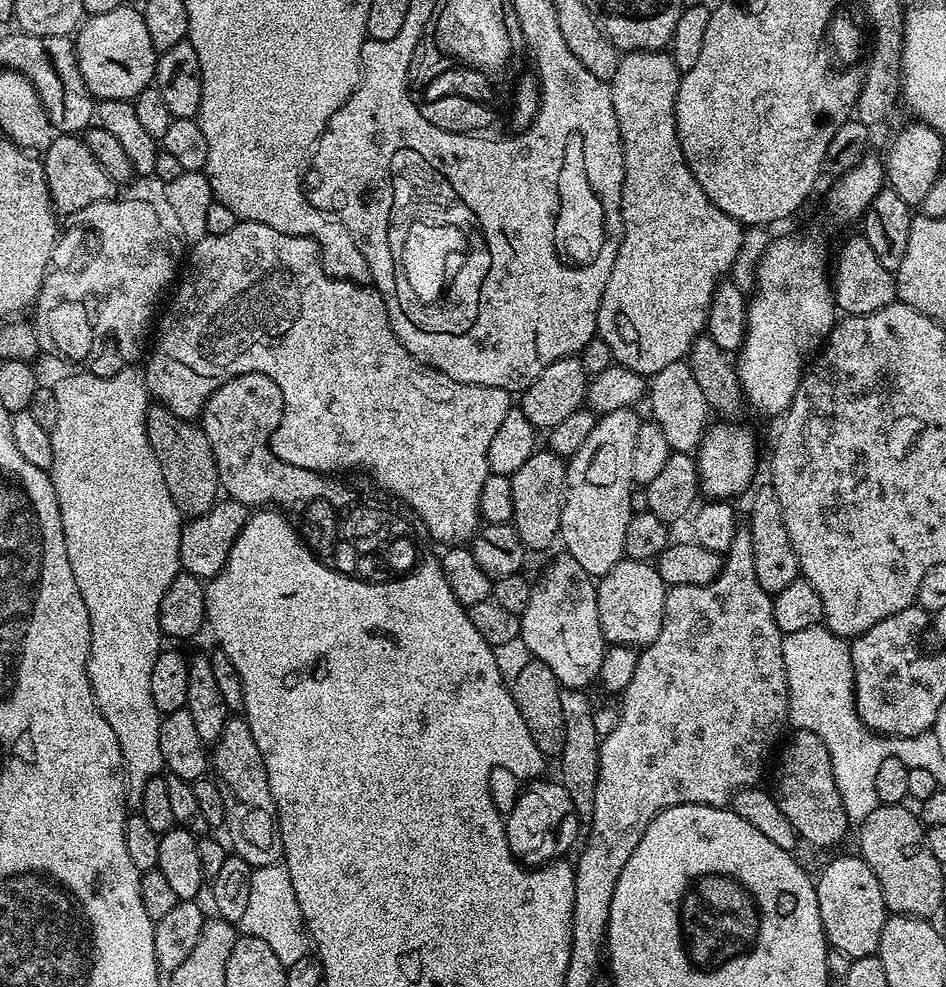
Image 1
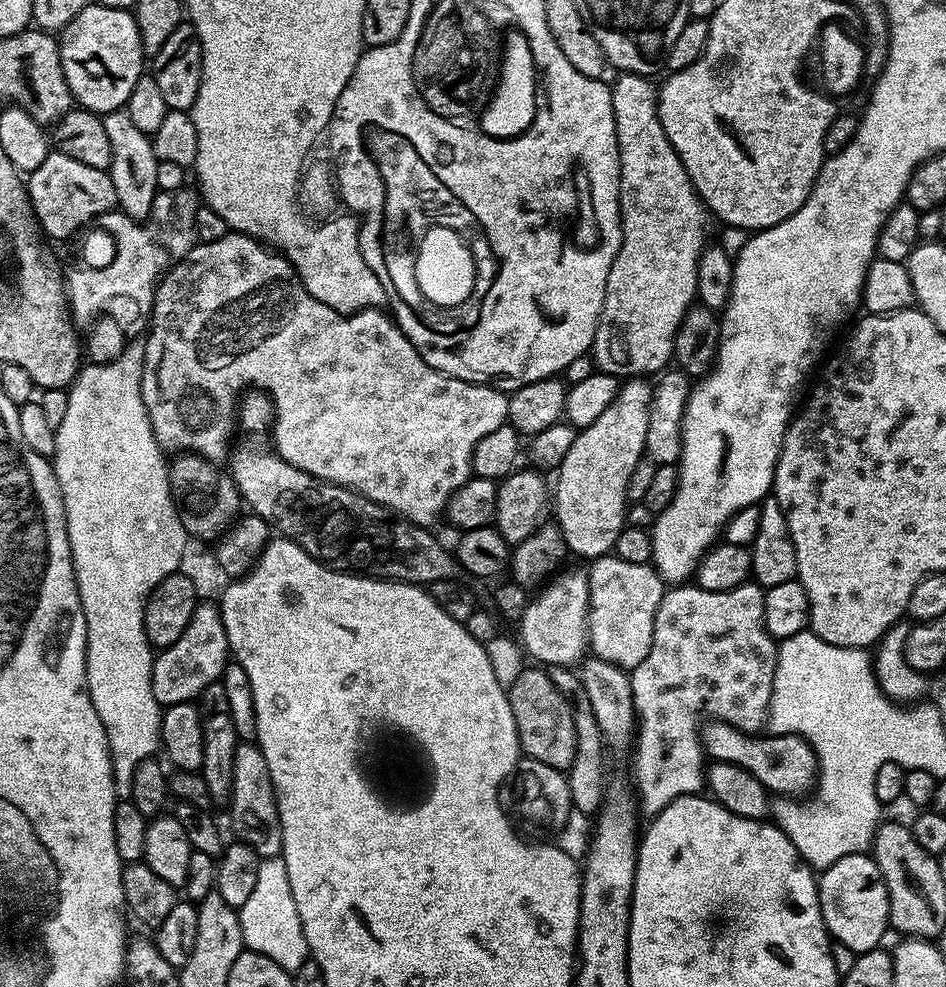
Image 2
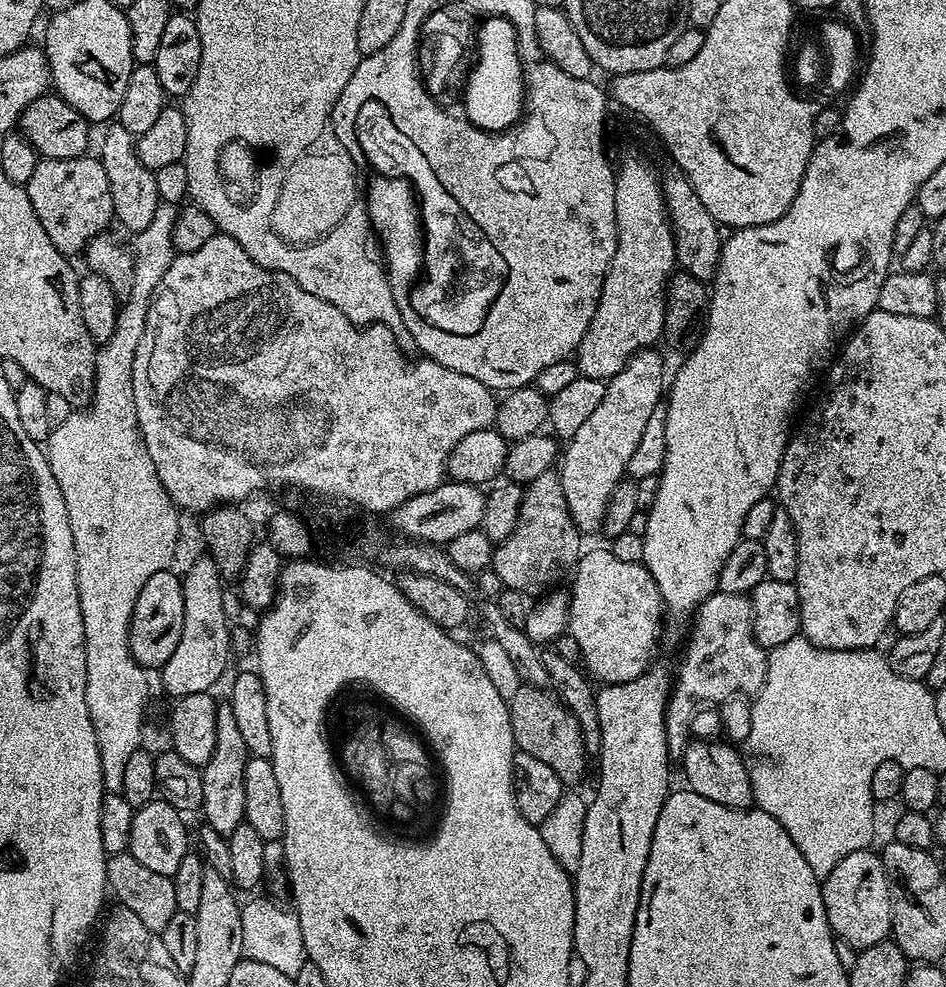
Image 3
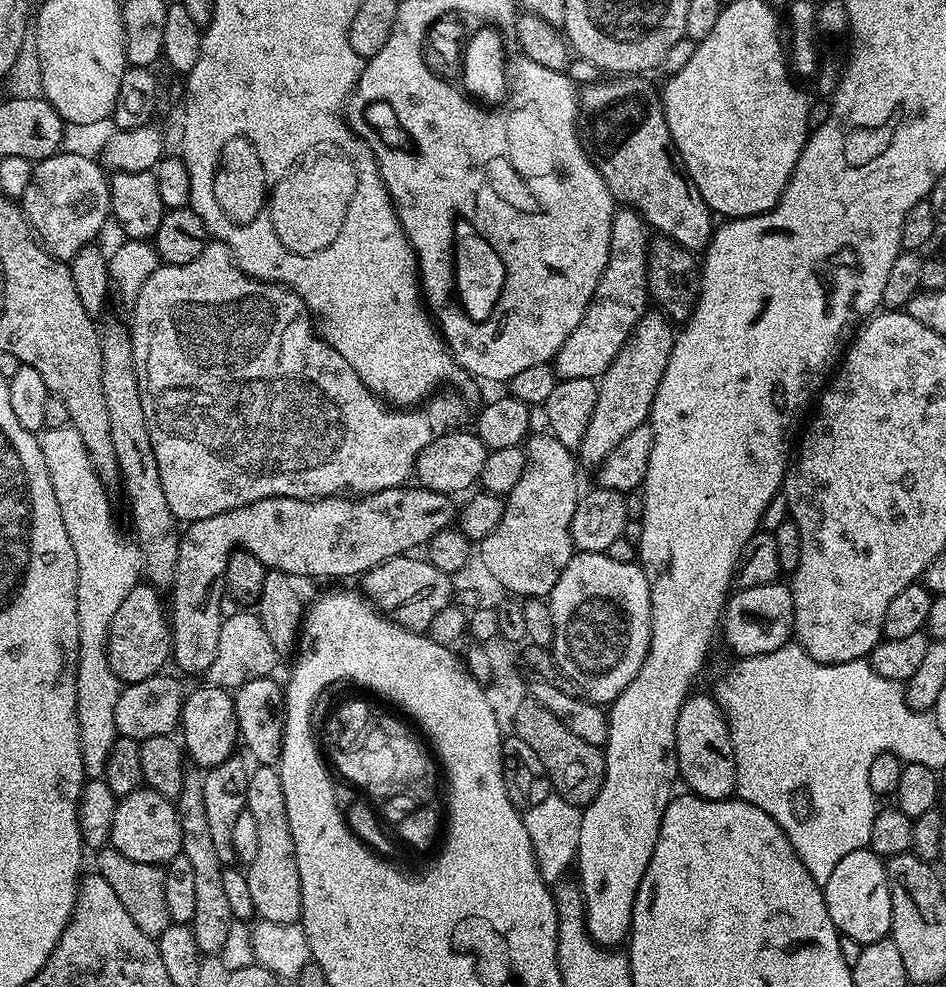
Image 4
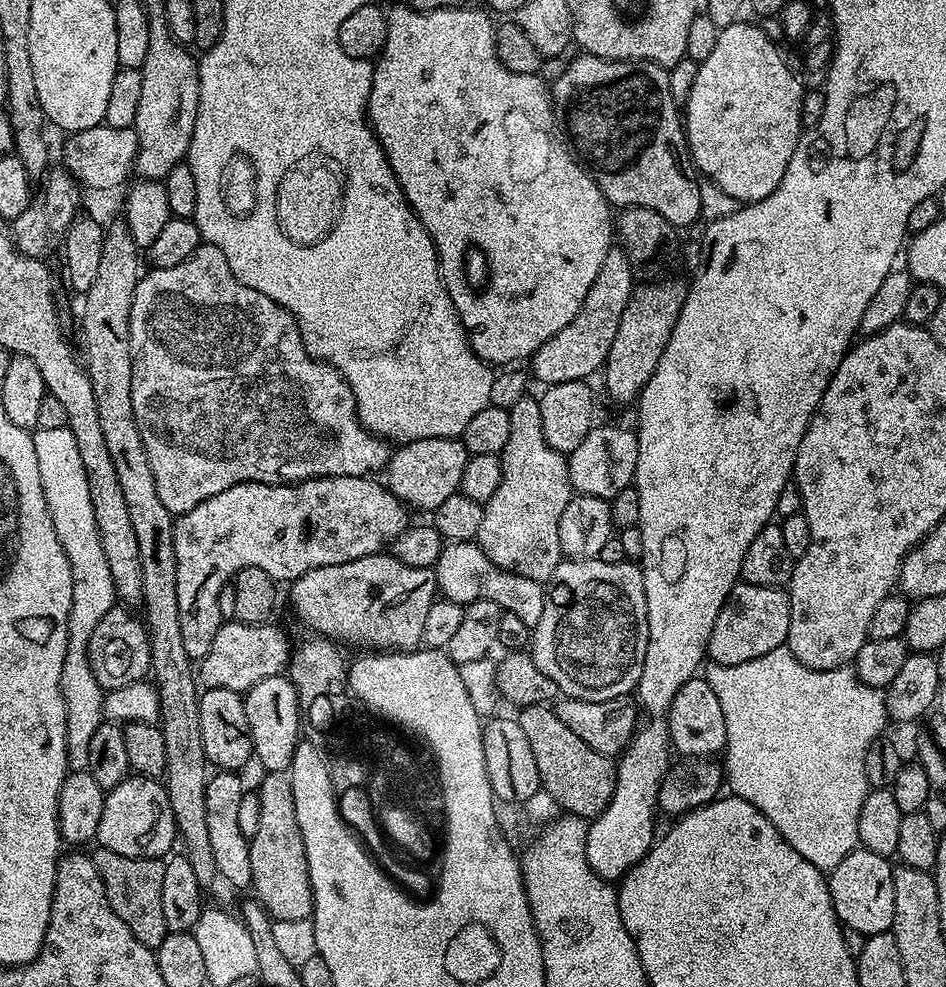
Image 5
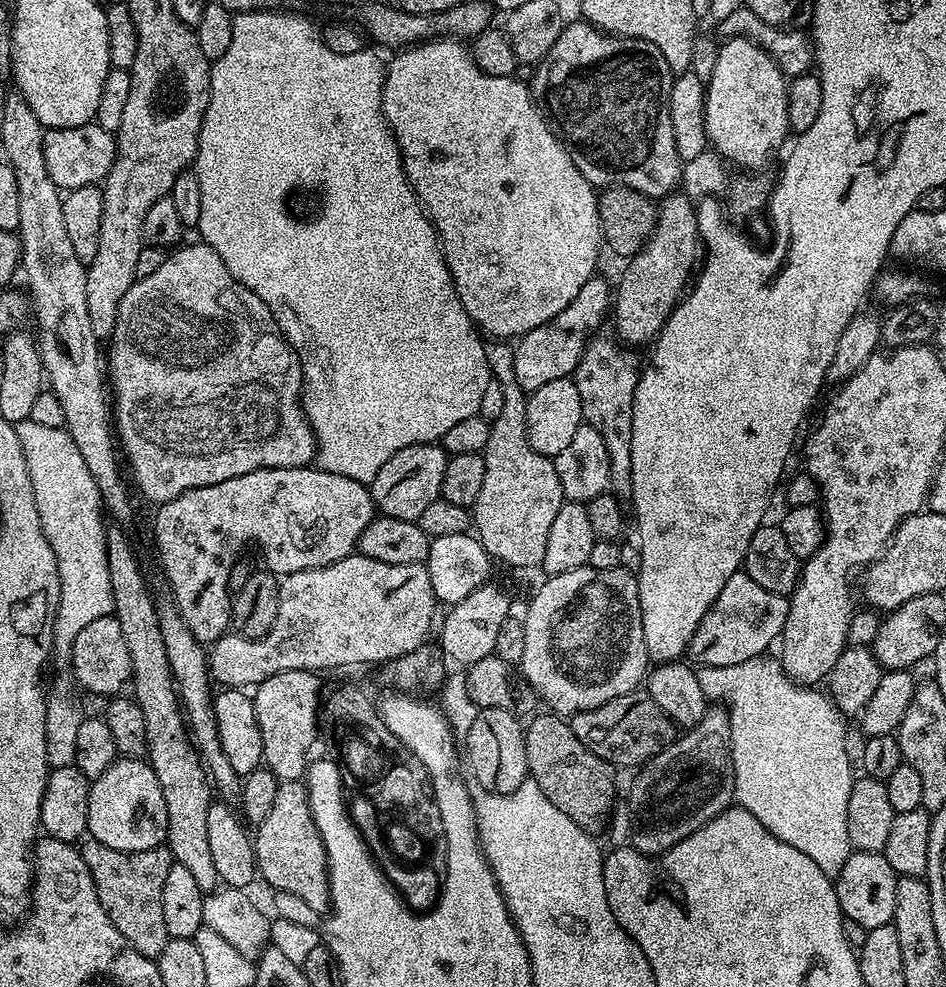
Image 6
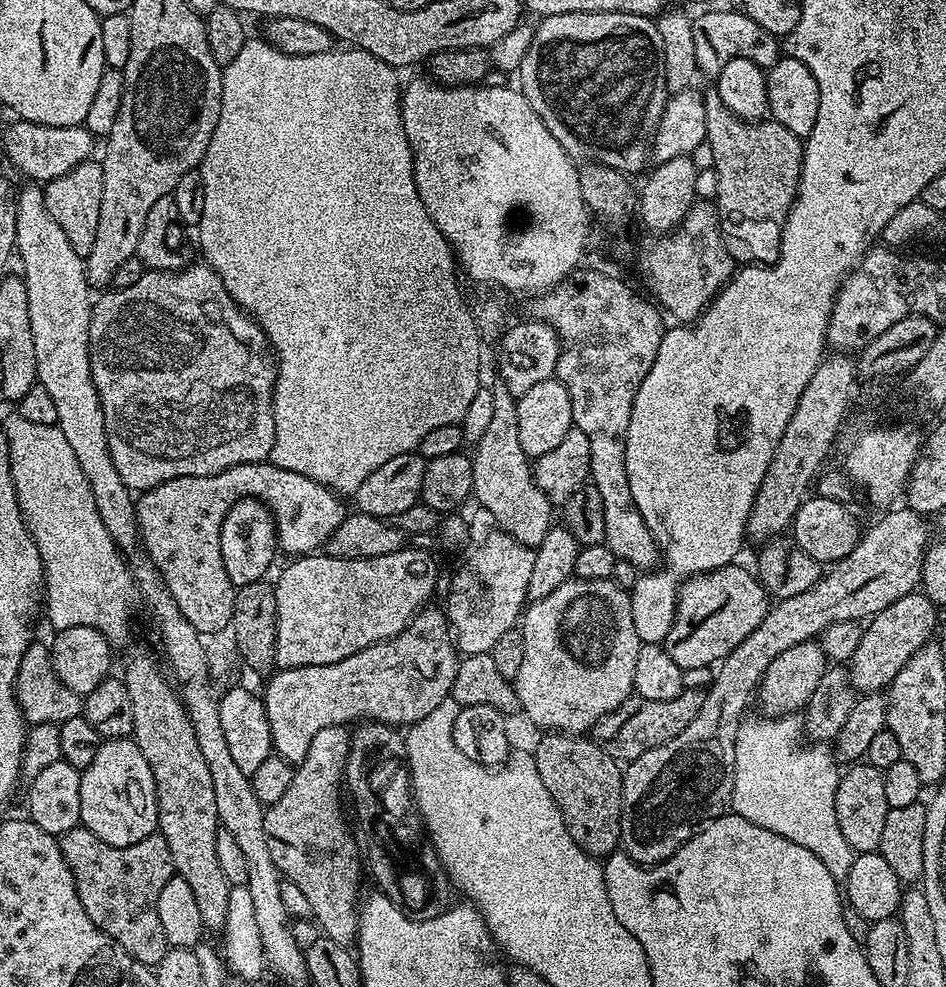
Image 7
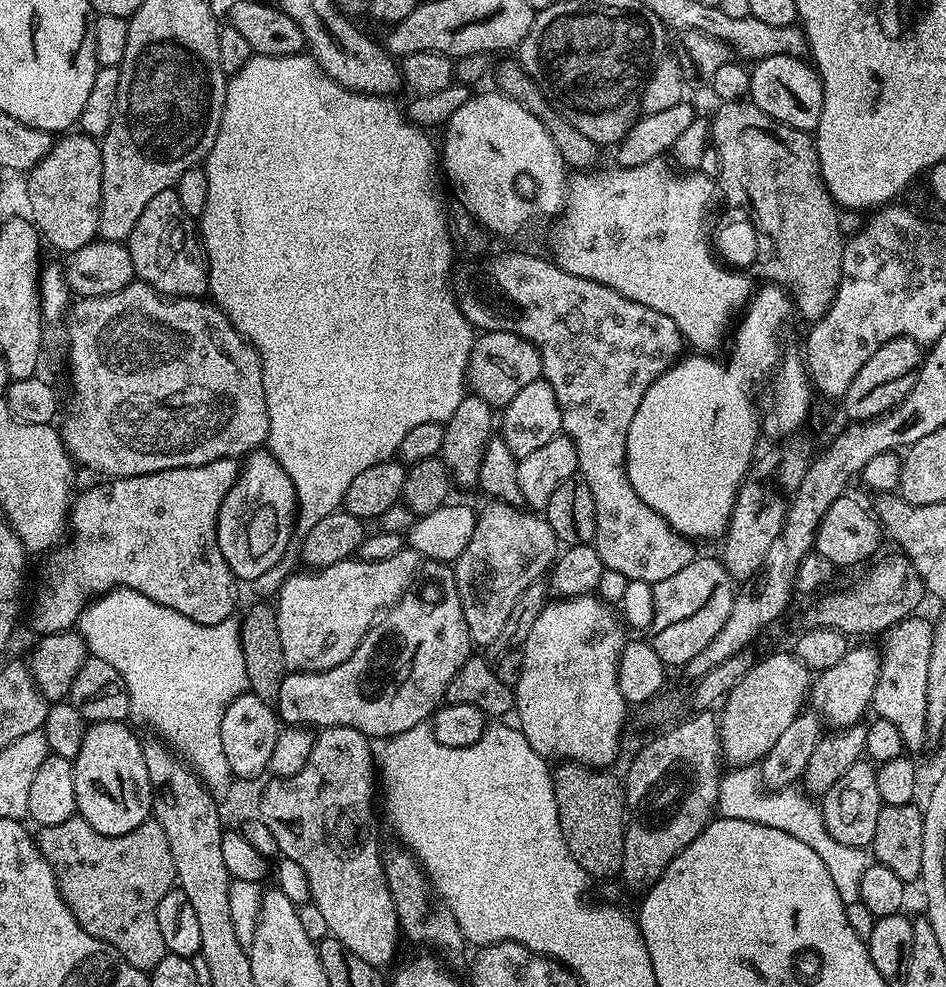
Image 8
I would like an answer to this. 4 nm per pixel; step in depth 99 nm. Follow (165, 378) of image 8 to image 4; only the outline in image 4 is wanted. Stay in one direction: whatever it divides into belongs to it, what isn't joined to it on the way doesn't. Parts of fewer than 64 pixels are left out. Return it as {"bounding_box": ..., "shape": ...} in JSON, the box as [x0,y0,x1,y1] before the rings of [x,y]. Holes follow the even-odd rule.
{"bounding_box":[130,242,464,522],"shape":[[[209,242],[202,250],[202,254],[198,254],[198,258],[194,258],[194,262],[186,262],[185,264],[161,263],[160,267],[154,270],[154,274],[150,274],[150,278],[146,278],[146,282],[142,282],[142,290],[138,290],[138,298],[130,305],[130,312],[132,312],[132,324],[130,323],[132,367],[136,369],[138,374],[138,394],[142,394],[142,410],[146,414],[146,430],[150,430],[150,446],[154,446],[154,458],[158,461],[158,478],[162,482],[162,490],[166,494],[166,502],[170,502],[170,510],[176,515],[177,521],[191,522],[193,520],[201,520],[202,518],[214,518],[214,514],[229,512],[235,508],[241,508],[271,496],[285,496],[286,498],[298,498],[299,500],[321,500],[323,496],[339,496],[341,494],[351,494],[353,497],[368,496],[372,492],[398,488],[407,485],[413,479],[418,454],[422,454],[422,450],[426,446],[430,446],[430,442],[434,442],[434,438],[438,438],[443,432],[451,432],[461,427],[460,419],[463,418],[464,412],[460,409],[460,404],[454,397],[447,396],[444,393],[447,391],[437,391],[429,396],[427,400],[423,401],[422,406],[389,406],[380,397],[375,396],[364,385],[362,378],[358,378],[358,374],[354,374],[354,369],[350,367],[350,362],[346,362],[346,358],[342,358],[342,354],[338,354],[338,350],[331,348],[323,335],[318,334],[317,325],[316,328],[312,325],[314,317],[309,312],[304,299],[293,288],[287,288],[285,284],[272,284],[269,280],[255,280],[254,277],[247,276],[236,265],[232,251],[225,244]]]}

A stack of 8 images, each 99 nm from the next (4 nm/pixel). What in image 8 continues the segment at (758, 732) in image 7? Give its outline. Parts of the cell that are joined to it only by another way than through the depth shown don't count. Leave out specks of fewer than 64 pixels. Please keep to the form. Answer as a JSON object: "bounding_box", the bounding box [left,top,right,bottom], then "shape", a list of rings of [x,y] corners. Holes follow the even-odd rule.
{"bounding_box":[716,766,870,905],"shape":[[[736,766],[728,771],[720,777],[716,803],[716,812],[721,817],[742,818],[742,822],[758,822],[758,826],[774,826],[774,830],[782,830],[782,834],[798,838],[798,842],[810,846],[810,850],[822,858],[822,866],[826,866],[838,890],[838,898],[842,898],[844,905],[860,900],[862,874],[866,874],[870,863],[867,847],[855,848],[838,842],[824,825],[821,805],[807,791],[796,786],[765,790],[758,779],[757,769],[752,766]]]}

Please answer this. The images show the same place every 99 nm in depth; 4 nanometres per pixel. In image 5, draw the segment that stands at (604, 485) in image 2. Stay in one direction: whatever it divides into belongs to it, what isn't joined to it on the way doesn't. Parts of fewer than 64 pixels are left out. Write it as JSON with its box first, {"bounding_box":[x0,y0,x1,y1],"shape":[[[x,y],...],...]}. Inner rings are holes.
{"bounding_box":[602,279,688,405],"shape":[[[664,279],[644,282],[641,288],[639,285],[633,291],[630,302],[626,302],[626,310],[622,310],[618,334],[614,334],[610,354],[602,369],[605,390],[620,404],[631,405],[639,397],[646,382],[650,382],[650,374],[654,374],[658,358],[662,358],[662,350],[666,350],[666,342],[670,342],[674,322],[678,322],[682,302],[688,293],[688,284],[685,281]]]}

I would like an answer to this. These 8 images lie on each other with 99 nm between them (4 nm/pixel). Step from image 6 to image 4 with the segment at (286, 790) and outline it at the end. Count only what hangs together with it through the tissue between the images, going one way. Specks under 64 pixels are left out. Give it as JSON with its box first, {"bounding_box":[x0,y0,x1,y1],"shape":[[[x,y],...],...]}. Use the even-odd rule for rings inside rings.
{"bounding_box":[246,764,302,924],"shape":[[[256,764],[249,771],[246,811],[254,817],[258,829],[258,851],[254,862],[246,865],[250,898],[254,898],[256,916],[266,922],[295,924],[299,921],[302,910],[302,886],[298,874],[298,862],[294,854],[294,838],[290,834],[290,822],[286,818],[286,798],[282,798],[279,767]]]}

